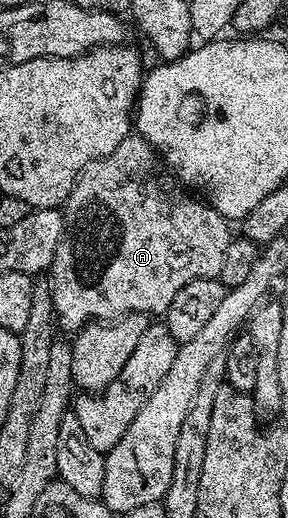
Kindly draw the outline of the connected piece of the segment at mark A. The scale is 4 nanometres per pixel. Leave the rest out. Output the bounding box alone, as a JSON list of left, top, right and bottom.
[50,134,234,334]

